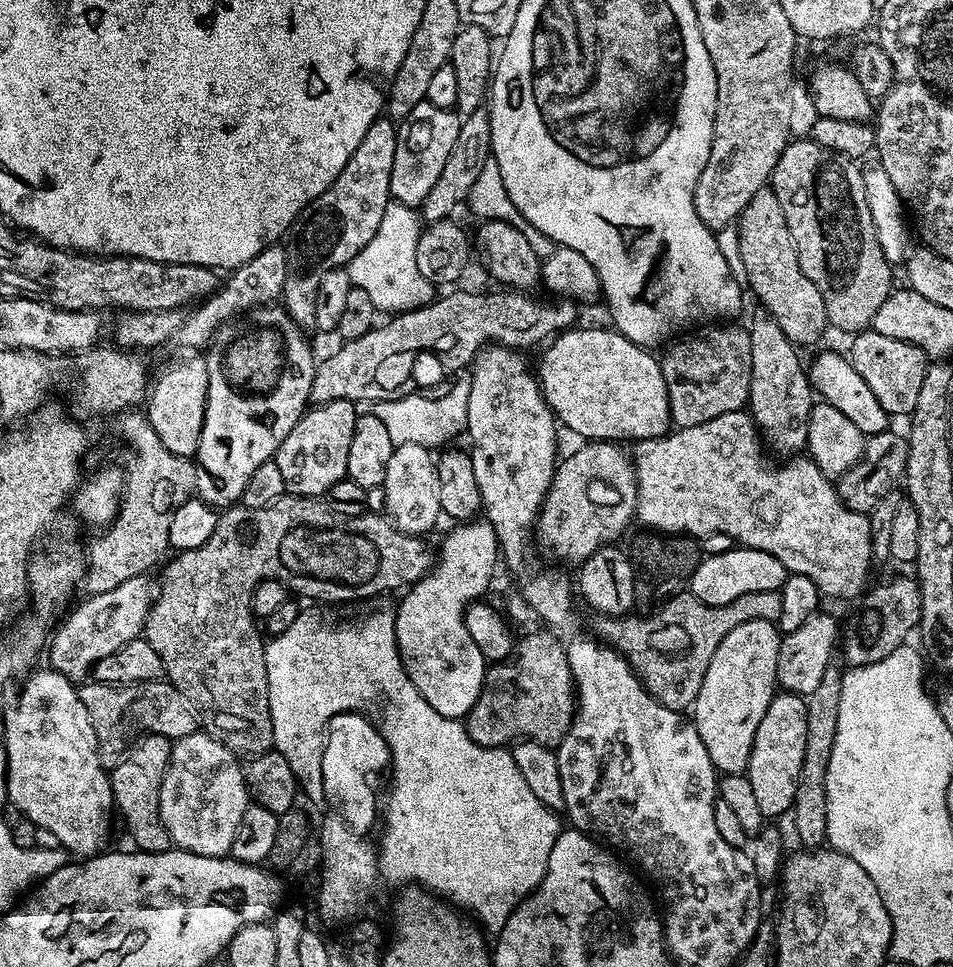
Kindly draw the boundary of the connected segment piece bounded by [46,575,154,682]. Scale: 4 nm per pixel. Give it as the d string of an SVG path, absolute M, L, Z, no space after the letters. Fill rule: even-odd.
M147 575L130 578L122 582L122 586L114 586L114 590L106 590L97 596L89 595L88 600L82 601L74 612L69 611L63 617L65 620L59 621L60 629L58 624L51 633L46 648L46 656L48 652L48 660L52 663L49 664L51 671L73 682L87 681L92 676L92 667L102 662L102 658L114 654L114 650L122 650L126 642L137 639L143 633L154 599L154 584L148 579Z

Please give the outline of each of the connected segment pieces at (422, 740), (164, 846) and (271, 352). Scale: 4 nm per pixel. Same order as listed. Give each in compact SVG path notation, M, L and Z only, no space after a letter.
M391 611L372 612L353 624L340 624L337 628L323 624L316 616L302 614L286 634L271 637L262 651L272 711L272 746L290 762L299 791L303 795L305 792L318 806L324 804L322 754L326 725L332 717L364 713L376 718L380 712L378 727L388 743L392 772L388 809L382 812L384 833L380 840L378 836L378 872L383 883L385 880L399 886L423 886L461 909L469 908L489 933L499 934L512 911L542 882L550 862L550 850L554 850L554 842L562 831L562 824L556 821L557 813L530 794L530 786L522 779L511 751L507 747L478 746L460 720L438 714L418 694L418 686L410 682L404 669Z
M150 734L141 736L126 755L119 761L116 769L111 769L112 799L115 811L124 819L128 832L137 849L141 852L167 852L173 847L170 834L160 817L160 791L162 778L168 768L173 741L164 736Z
M265 306L263 308L255 308L253 312L245 312L244 315L237 316L235 320L230 320L227 324L223 324L214 334L211 344L208 345L206 349L206 359L208 362L206 410L204 411L204 425L202 426L200 441L196 447L194 463L196 465L195 495L199 497L199 499L205 500L207 504L211 504L213 508L217 510L227 510L240 501L242 498L242 490L246 490L246 482L250 482L250 477L254 474L254 470L258 470L258 466L262 466L262 462L266 462L275 457L278 446L282 446L286 434L290 434L290 430L294 430L294 426L309 407L312 399L312 383L314 382L318 356L312 353L312 348L308 345L308 340L304 336L307 335L292 321L283 307Z

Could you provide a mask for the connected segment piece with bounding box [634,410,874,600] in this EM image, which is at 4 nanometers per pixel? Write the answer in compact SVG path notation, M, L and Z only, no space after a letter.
M739 410L719 414L718 417L712 418L708 422L702 422L701 425L689 428L677 427L675 430L669 431L667 436L659 436L656 440L637 440L634 448L636 448L636 452L634 451L636 466L635 519L641 520L648 527L645 529L655 530L660 534L687 534L693 538L706 538L715 532L726 534L737 545L754 550L766 550L766 554L774 554L774 558L778 558L778 562L782 562L782 566L786 566L789 573L797 572L810 578L810 582L814 582L814 586L818 586L818 590L825 597L837 596L840 600L848 600L851 596L858 595L857 597L859 597L869 587L868 575L872 572L874 559L871 552L870 522L867 515L845 508L844 503L840 501L840 495L836 493L835 483L824 476L822 470L818 470L816 463L807 455L800 454L795 458L788 458L780 462L784 464L768 464L767 458L764 457L765 449L762 447L760 430L747 411Z

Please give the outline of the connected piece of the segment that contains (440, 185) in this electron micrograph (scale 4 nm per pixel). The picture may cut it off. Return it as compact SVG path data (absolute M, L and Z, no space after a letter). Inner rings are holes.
M487 107L467 113L461 119L458 138L454 138L454 146L450 149L450 158L446 158L446 166L442 166L442 174L438 174L438 182L426 194L422 205L422 216L428 224L439 220L447 220L453 215L459 204L463 205L477 181L482 166L492 154L492 117Z

